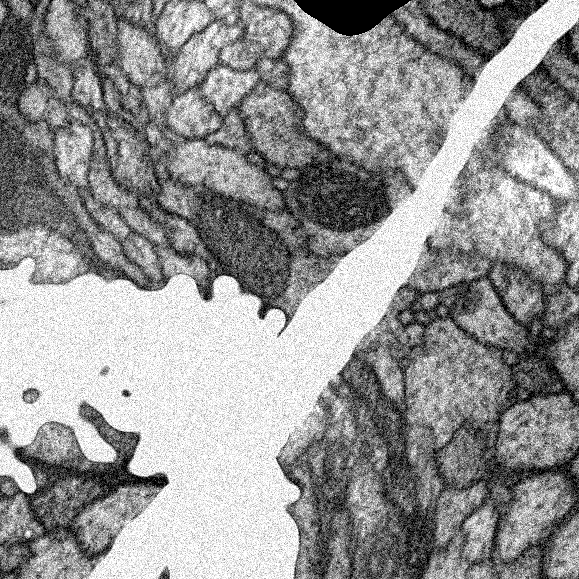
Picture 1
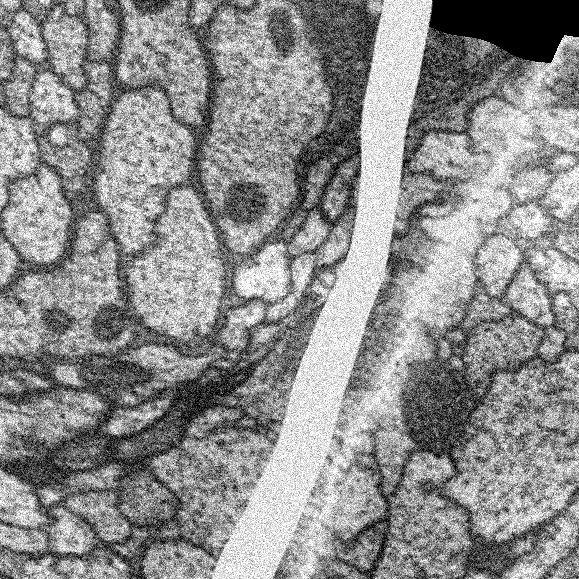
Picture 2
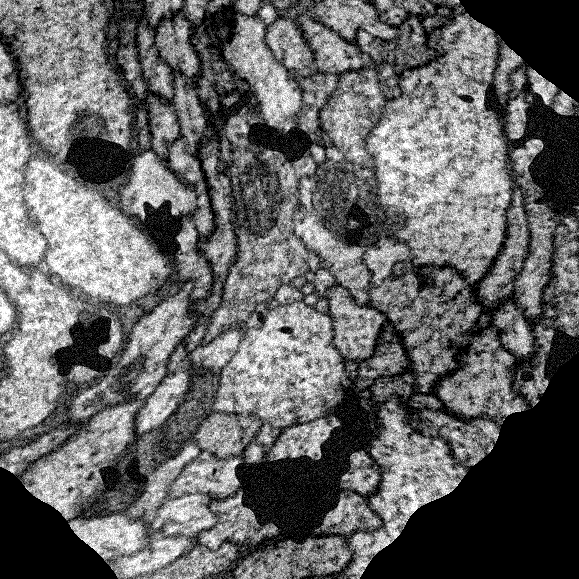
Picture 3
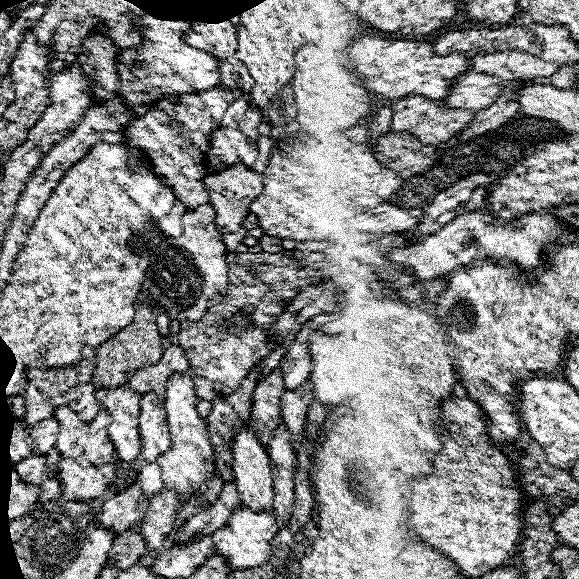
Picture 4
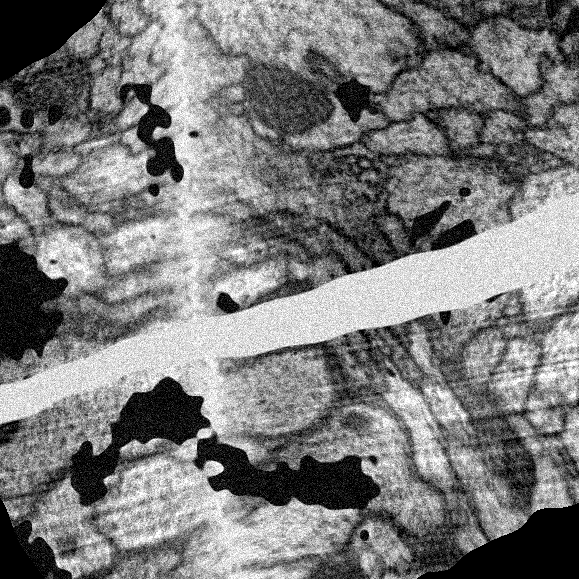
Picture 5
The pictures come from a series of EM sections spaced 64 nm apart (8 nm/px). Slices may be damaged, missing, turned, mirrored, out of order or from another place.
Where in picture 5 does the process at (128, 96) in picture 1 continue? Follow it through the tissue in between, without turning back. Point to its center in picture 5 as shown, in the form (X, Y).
(27, 143)

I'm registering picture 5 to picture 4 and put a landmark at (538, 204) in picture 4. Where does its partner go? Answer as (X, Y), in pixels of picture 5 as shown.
(457, 469)

